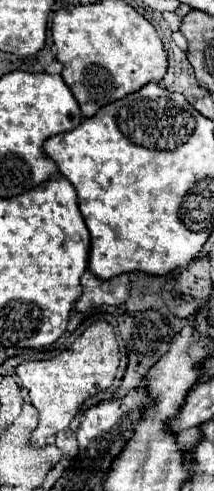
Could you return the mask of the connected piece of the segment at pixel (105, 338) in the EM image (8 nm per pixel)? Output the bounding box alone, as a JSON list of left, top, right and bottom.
[16,320,118,448]

